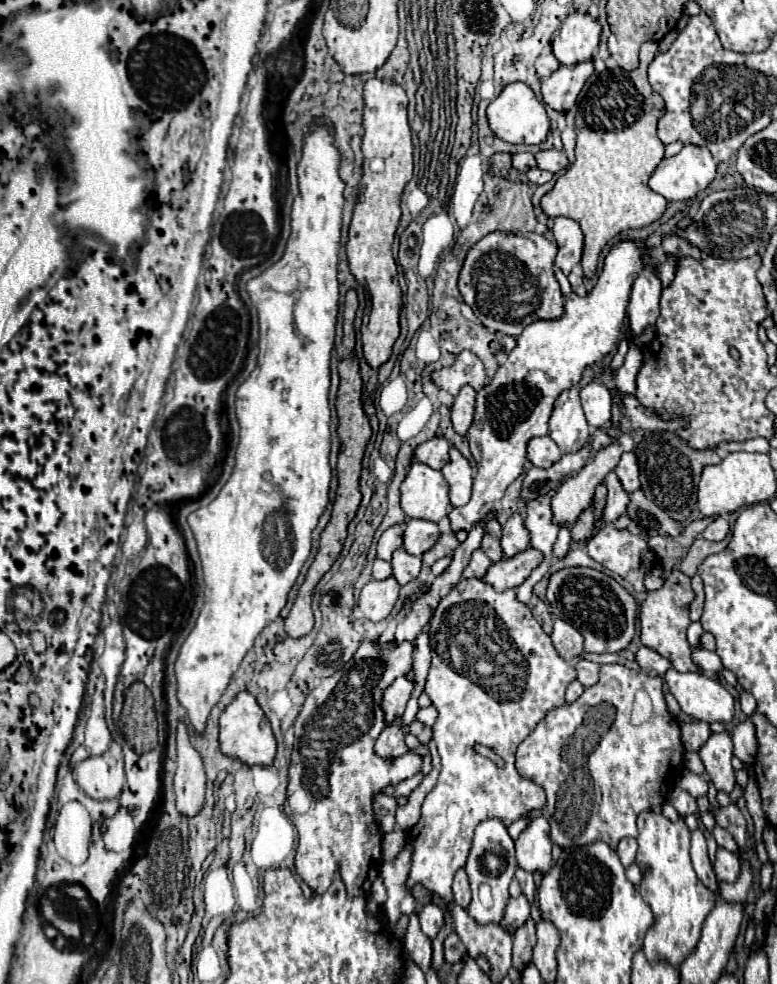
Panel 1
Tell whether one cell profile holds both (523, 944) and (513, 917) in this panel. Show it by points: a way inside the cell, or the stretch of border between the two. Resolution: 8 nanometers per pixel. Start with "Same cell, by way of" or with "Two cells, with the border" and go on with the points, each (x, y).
Two cells, with the border (513, 936), (514, 933), (516, 933), (517, 928), (520, 928), (521, 924), (524, 924), (525, 920), (528, 920), (530, 918)

